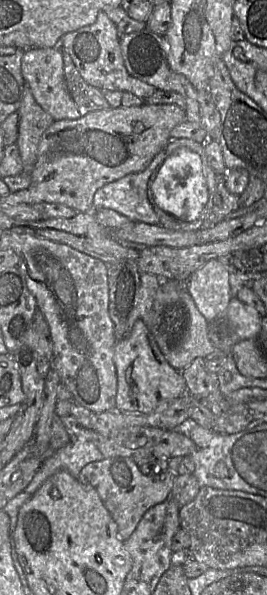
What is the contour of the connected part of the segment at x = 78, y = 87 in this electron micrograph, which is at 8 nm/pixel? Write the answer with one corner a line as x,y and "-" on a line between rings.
62,50
67,88
81,115
110,108
102,90
89,85
80,75
70,55

